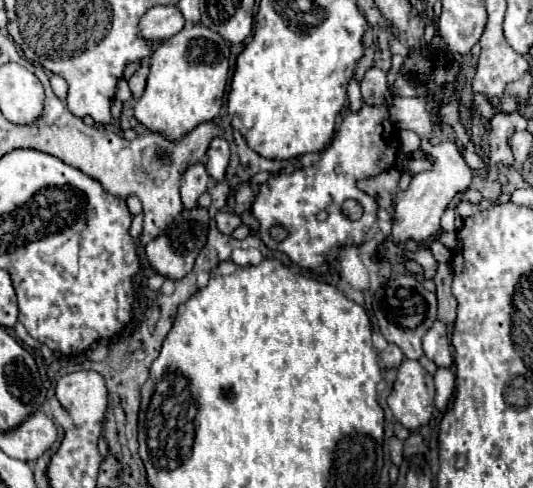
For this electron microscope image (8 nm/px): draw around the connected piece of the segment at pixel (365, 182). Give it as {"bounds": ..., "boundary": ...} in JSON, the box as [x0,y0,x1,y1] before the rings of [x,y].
{"bounds":[358,167,400,209],"boundary":[[[392,167],[372,179],[360,179],[358,187],[364,193],[372,195],[378,201],[380,209],[390,209],[398,195],[398,181],[400,181],[400,171]]]}

